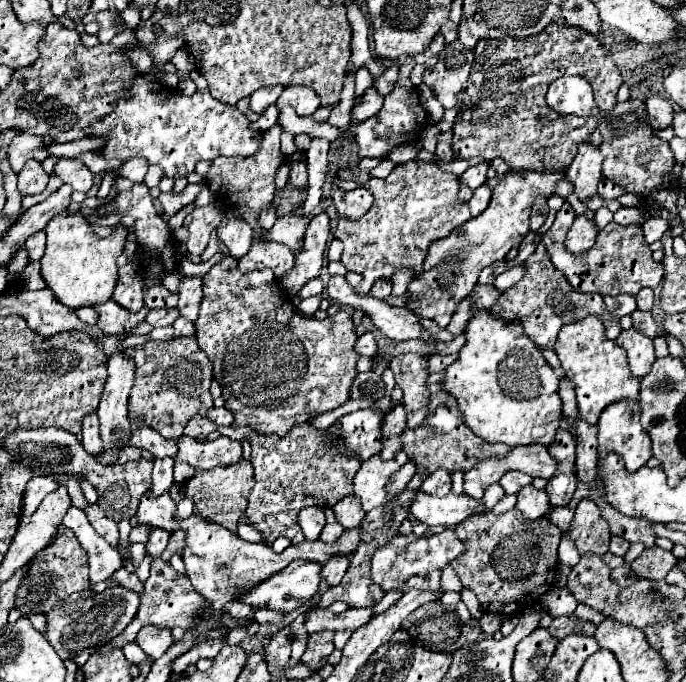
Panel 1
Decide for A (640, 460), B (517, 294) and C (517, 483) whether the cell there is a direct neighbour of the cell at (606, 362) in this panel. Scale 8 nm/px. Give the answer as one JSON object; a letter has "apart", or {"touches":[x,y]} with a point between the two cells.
{"A":{"touches":[614,402]},"B":{"touches":[583,318]},"C":"apart"}

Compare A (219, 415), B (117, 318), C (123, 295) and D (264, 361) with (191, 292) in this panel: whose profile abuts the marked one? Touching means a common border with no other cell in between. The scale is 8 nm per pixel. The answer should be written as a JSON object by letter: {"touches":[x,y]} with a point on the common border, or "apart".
{"A":"apart","B":"apart","C":"apart","D":{"touches":[201,299]}}

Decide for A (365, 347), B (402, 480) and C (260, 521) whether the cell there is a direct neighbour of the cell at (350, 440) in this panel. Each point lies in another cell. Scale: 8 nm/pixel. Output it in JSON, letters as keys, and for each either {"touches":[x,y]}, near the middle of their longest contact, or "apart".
{"A":"apart","B":"apart","C":{"touches":[343,447]}}

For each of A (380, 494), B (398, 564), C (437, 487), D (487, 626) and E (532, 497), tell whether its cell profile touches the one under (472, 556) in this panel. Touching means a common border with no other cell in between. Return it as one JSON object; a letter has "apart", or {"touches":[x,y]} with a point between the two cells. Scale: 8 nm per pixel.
{"A":"apart","B":{"touches":[461,542]},"C":"apart","D":{"touches":[496,613]},"E":{"touches":[528,518]}}

